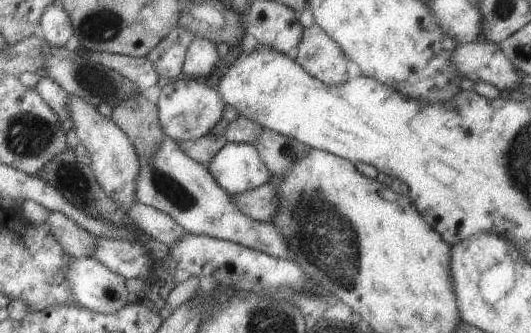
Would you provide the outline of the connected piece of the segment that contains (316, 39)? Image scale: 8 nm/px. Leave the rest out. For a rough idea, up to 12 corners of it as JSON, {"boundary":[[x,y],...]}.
{"boundary":[[314,23],[292,56],[317,81],[347,81],[341,47]]}

